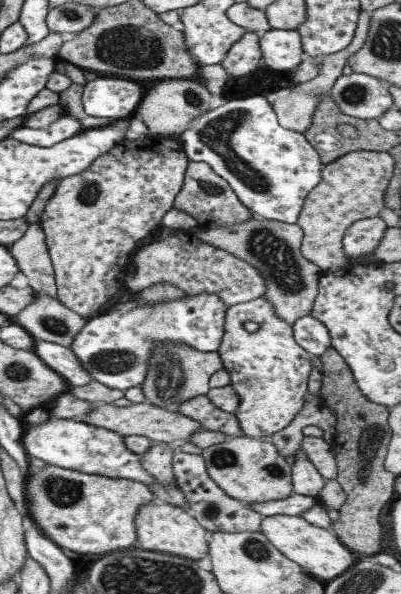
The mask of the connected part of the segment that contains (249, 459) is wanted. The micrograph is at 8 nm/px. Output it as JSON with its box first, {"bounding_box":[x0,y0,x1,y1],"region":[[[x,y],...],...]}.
{"bounding_box":[202,436,294,505],"region":[[[239,436],[202,449],[209,478],[231,499],[255,505],[287,499],[294,494],[292,467],[279,453],[273,442],[258,441],[251,436]]]}

